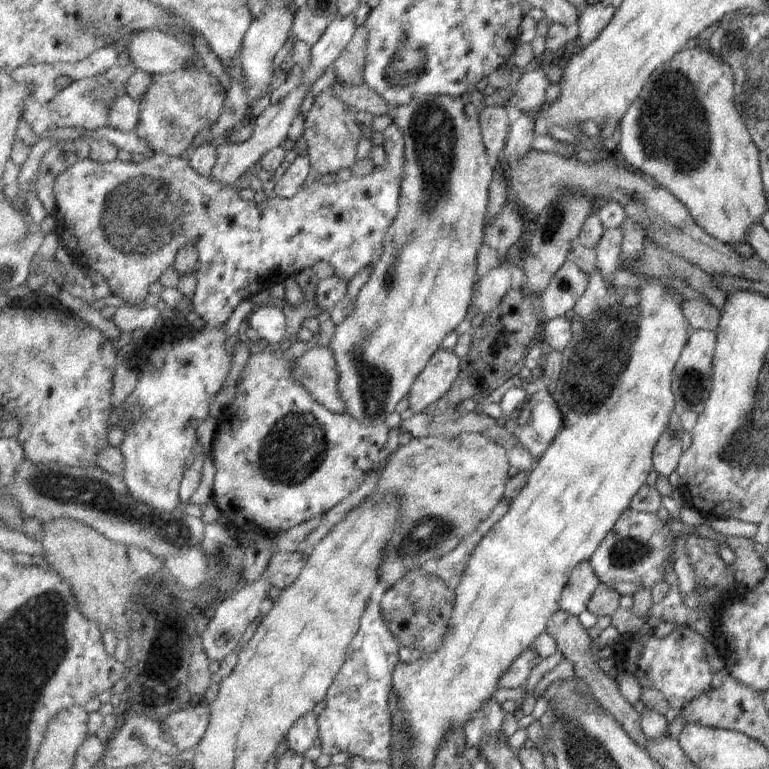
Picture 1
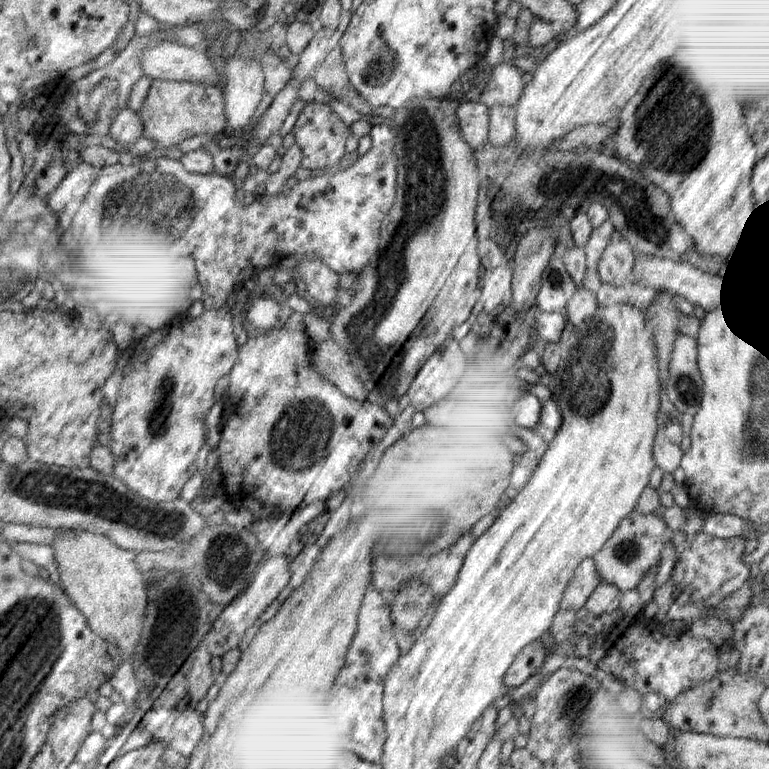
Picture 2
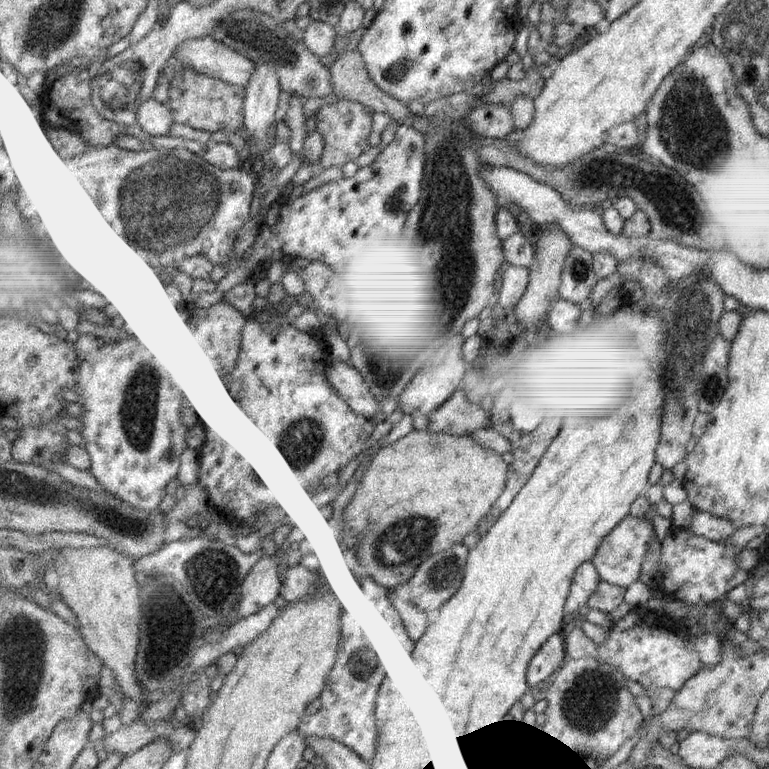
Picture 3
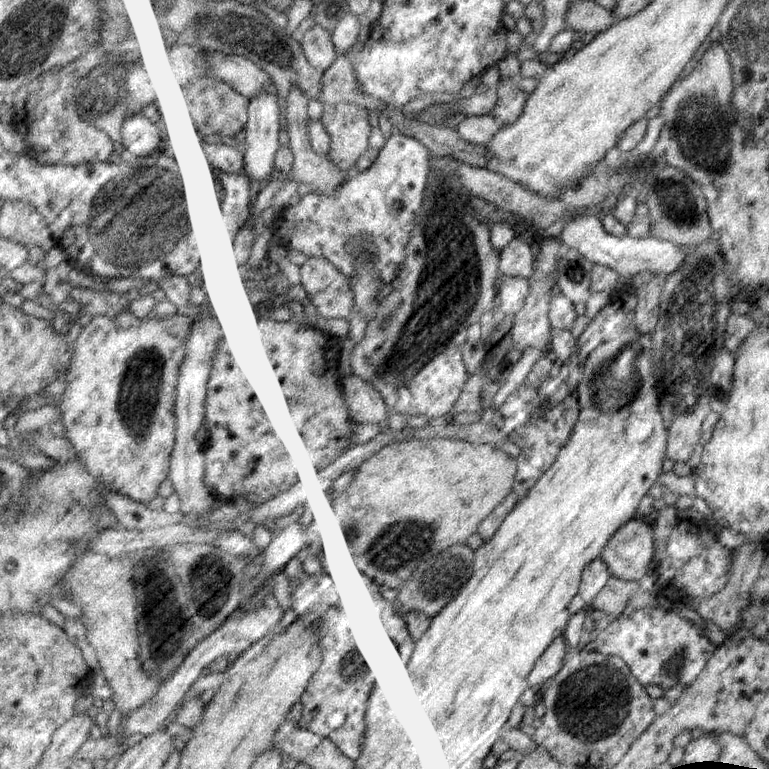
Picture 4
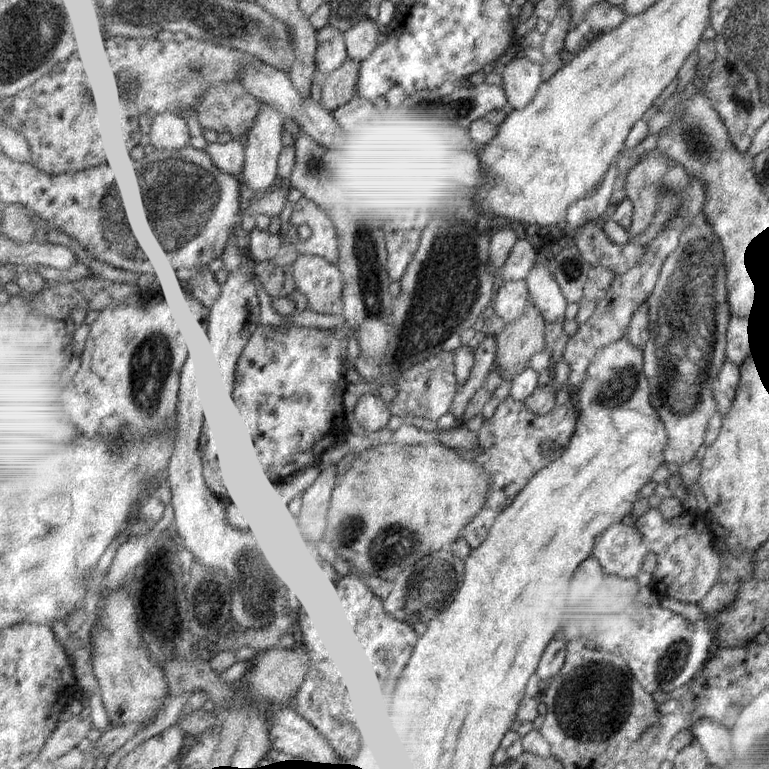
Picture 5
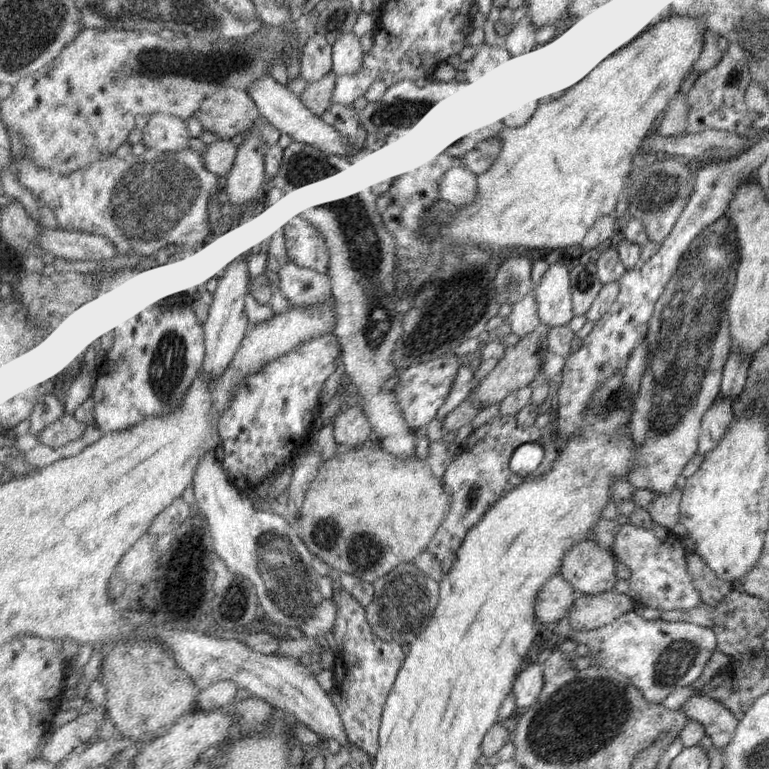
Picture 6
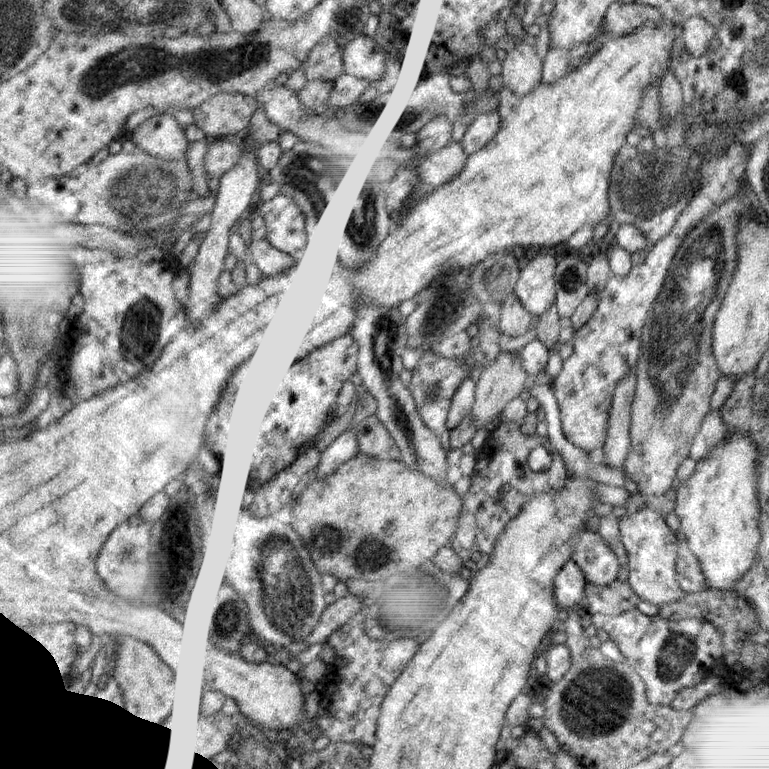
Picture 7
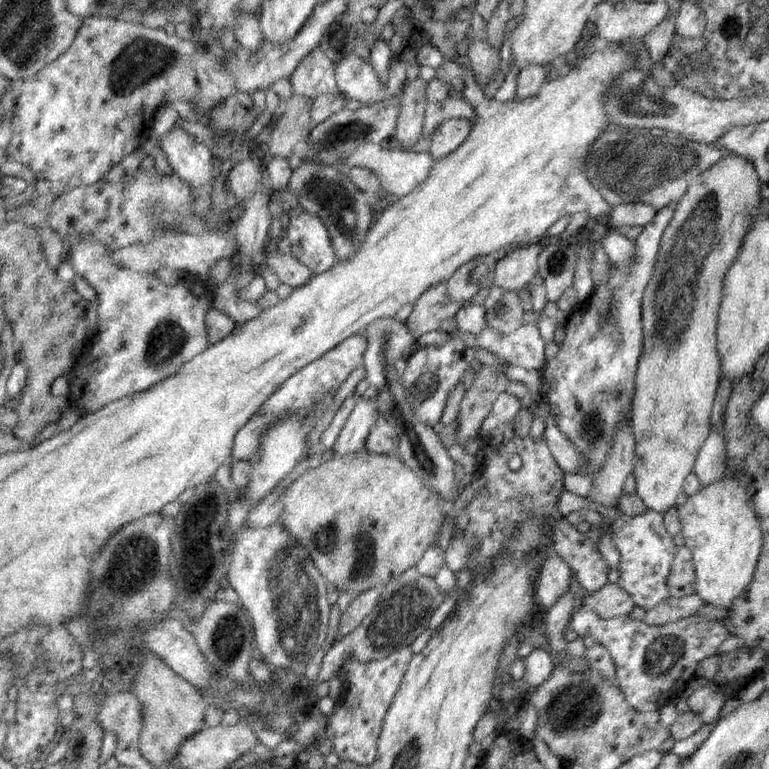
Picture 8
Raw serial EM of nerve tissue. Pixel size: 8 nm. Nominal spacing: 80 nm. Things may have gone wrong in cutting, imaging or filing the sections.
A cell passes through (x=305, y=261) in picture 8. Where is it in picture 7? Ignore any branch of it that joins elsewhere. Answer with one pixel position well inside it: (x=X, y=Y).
(x=286, y=229)

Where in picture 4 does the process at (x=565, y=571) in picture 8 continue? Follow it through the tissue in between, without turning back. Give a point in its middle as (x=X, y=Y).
(x=596, y=577)

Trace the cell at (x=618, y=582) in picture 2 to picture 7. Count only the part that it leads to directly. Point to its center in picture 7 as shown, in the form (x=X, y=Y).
(x=600, y=563)

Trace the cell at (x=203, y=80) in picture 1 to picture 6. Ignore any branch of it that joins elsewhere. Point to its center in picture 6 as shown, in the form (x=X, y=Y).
(x=232, y=111)

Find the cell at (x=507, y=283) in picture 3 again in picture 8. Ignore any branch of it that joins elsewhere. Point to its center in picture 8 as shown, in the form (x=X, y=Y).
(x=505, y=314)

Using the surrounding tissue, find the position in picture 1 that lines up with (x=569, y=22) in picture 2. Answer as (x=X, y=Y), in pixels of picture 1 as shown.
(x=580, y=29)

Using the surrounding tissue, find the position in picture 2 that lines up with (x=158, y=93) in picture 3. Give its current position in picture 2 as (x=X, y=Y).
(x=139, y=105)

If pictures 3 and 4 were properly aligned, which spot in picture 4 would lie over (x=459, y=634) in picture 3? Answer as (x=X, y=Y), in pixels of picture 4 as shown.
(x=460, y=637)

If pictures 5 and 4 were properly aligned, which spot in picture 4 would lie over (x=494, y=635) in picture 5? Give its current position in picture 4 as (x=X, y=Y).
(x=493, y=636)

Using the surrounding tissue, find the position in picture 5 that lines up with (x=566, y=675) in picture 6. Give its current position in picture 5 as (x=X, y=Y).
(x=585, y=654)

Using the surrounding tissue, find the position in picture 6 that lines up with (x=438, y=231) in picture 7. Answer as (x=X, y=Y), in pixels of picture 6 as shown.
(x=451, y=245)

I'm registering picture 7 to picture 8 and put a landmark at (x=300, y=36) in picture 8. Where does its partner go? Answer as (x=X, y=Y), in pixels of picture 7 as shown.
(x=316, y=27)

